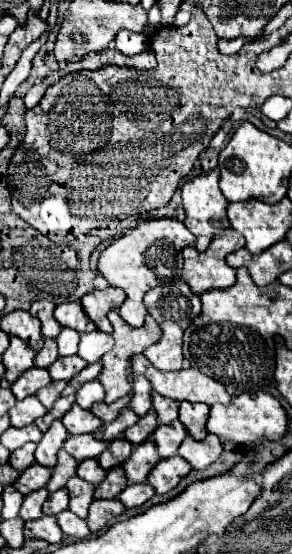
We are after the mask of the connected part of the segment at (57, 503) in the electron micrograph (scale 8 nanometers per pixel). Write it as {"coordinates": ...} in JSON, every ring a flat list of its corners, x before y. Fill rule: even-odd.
{"coordinates":[[63,487,48,496,42,506,43,514,56,516,63,509,67,509,67,503,69,503,69,495,67,495,67,489]]}

